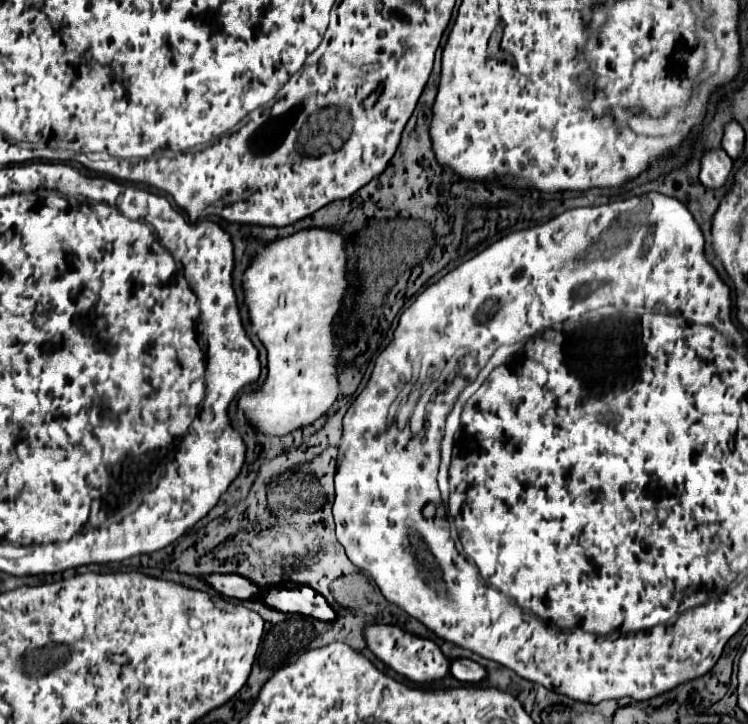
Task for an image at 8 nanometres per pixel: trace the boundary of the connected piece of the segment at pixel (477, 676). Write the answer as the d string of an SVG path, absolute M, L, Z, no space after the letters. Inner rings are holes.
M454 659L450 665L452 665L452 677L456 677L458 681L478 683L486 677L484 667L480 667L478 663L474 663L470 659Z

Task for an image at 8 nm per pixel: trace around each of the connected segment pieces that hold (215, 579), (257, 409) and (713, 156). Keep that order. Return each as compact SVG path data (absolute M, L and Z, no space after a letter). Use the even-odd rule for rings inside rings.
M206 575L202 577L212 589L216 589L224 597L234 599L256 599L260 587L240 575Z
M308 229L266 245L256 253L246 269L244 289L250 321L268 351L268 377L256 393L240 397L238 407L244 409L246 419L250 419L256 431L282 437L316 421L334 405L338 397L336 367L342 347L334 339L334 319L340 311L342 299L350 291L350 283L346 279L344 237L326 229Z
M708 149L700 159L700 181L706 187L722 187L732 173L732 159L724 149Z

